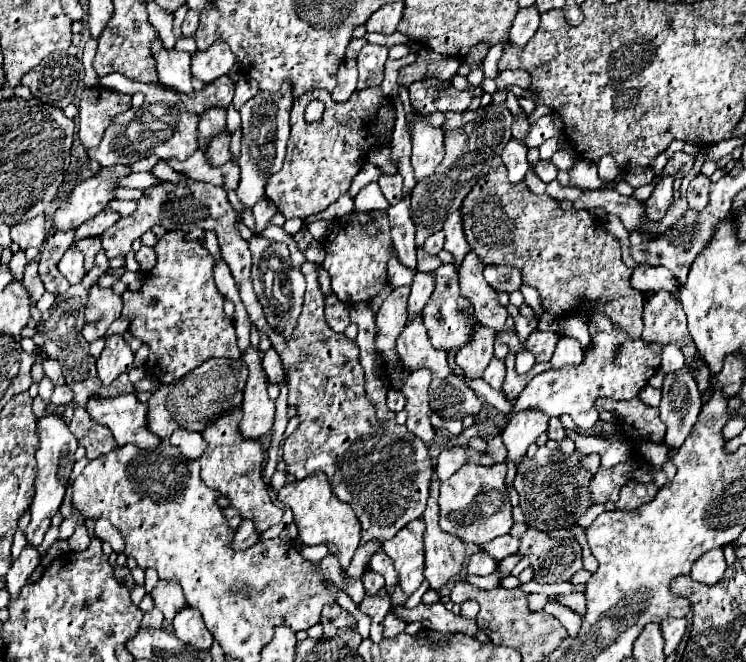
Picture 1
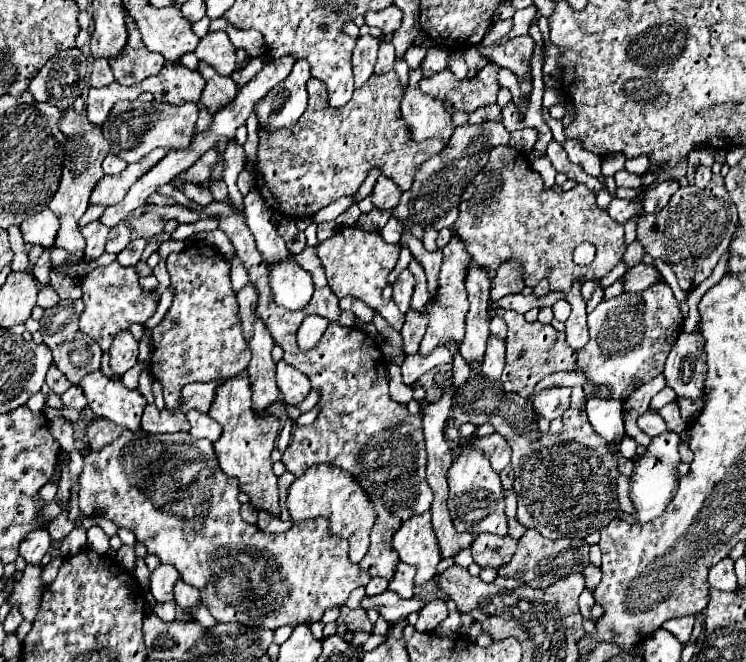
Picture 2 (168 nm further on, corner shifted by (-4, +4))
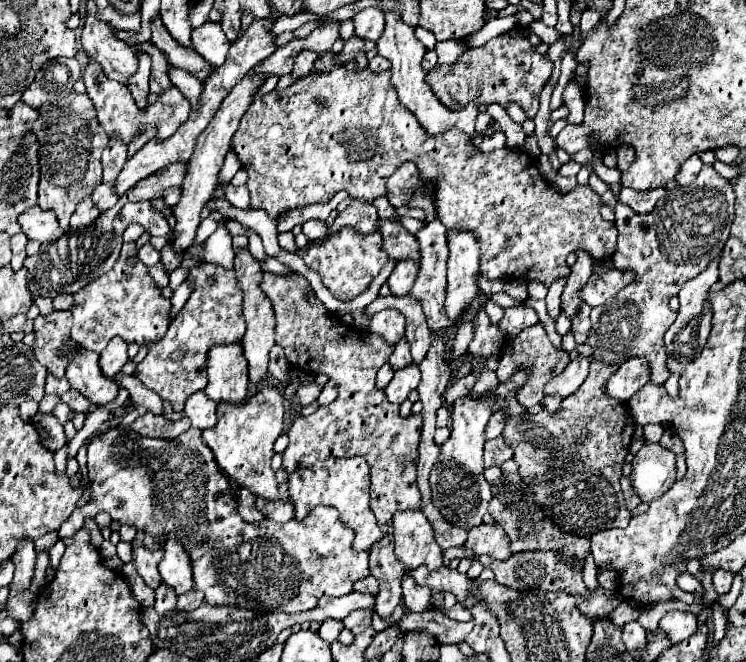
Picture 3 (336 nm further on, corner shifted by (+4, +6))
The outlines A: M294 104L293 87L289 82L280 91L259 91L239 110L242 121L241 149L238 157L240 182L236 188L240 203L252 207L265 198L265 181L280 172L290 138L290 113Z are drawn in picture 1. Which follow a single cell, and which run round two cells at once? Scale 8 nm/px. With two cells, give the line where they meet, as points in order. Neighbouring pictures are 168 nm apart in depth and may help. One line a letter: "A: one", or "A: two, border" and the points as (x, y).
A: one

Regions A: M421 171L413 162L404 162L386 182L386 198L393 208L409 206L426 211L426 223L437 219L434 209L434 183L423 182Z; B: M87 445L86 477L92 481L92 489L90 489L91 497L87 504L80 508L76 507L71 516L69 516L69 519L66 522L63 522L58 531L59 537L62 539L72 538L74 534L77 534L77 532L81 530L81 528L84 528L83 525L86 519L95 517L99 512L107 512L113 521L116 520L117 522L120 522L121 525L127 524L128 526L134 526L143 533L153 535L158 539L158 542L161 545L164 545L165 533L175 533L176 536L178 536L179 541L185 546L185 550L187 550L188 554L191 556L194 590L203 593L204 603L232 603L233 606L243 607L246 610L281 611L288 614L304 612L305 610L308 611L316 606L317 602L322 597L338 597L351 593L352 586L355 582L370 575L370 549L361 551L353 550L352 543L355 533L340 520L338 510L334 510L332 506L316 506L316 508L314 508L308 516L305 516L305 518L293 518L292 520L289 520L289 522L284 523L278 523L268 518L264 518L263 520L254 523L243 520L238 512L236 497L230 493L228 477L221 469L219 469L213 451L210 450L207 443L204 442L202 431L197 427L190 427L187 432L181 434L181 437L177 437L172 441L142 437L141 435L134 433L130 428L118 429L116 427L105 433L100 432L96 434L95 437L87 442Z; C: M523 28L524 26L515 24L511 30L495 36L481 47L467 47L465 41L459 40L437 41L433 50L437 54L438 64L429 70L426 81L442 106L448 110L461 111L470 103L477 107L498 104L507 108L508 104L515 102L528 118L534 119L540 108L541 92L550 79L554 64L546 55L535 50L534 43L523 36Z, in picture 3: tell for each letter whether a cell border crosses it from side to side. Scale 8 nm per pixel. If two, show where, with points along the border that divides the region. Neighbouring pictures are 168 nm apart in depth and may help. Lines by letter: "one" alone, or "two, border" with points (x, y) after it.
A: one
B: one
C: two, border (468, 47), (453, 63), (438, 63)

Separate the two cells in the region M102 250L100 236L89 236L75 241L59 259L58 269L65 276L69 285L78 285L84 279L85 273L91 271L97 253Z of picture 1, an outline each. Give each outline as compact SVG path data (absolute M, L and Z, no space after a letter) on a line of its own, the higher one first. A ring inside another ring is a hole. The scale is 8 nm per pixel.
M89 236L75 241L74 246L84 254L84 267L86 272L91 271L97 253L102 250L102 239L100 236Z
M71 245L59 259L58 269L61 275L65 276L69 285L78 285L85 277L84 254L77 246Z

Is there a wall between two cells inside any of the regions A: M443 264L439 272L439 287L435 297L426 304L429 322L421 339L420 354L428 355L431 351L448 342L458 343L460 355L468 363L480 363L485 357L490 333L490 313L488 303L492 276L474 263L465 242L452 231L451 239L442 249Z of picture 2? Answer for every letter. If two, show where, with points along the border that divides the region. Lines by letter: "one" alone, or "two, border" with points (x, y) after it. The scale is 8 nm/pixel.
A: two, border (473, 263), (468, 266), (466, 272), (468, 309), (464, 318), (465, 331), (459, 344)

